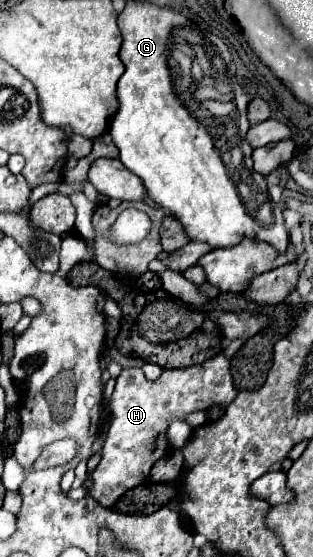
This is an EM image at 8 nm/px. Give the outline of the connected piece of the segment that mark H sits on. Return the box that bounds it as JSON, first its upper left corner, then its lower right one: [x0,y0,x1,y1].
[90,353,236,505]

